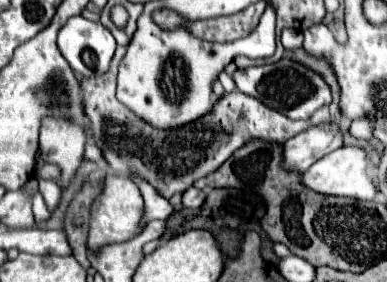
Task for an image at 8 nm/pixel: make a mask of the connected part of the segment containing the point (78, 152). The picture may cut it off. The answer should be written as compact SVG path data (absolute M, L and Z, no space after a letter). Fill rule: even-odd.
M44 118L40 128L40 148L46 162L62 168L58 186L64 188L74 178L86 144L86 132L76 122L66 118Z

